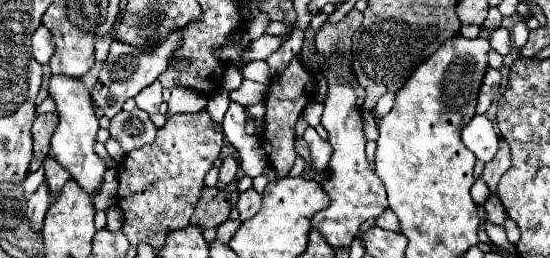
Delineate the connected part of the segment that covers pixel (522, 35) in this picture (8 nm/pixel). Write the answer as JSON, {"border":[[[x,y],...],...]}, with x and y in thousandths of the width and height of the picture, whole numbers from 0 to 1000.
{"border":[[[945,81],[938,93],[931,120],[931,147],[935,167],[935,190],[942,202],[956,171],[962,140],[962,116],[956,101],[956,81]]]}

